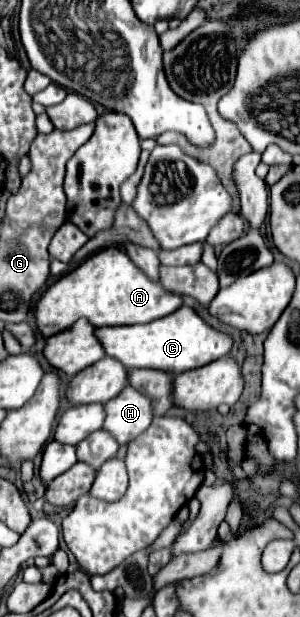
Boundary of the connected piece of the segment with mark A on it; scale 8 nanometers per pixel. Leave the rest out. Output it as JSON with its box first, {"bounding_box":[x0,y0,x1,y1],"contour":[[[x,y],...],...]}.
{"bounding_box":[37,247,183,337],"contour":[[[107,247],[83,261],[75,271],[63,275],[51,285],[37,303],[37,327],[43,337],[69,329],[77,319],[85,317],[95,327],[149,323],[175,313],[183,305],[183,297],[163,289],[163,285],[147,277],[123,249]]]}

